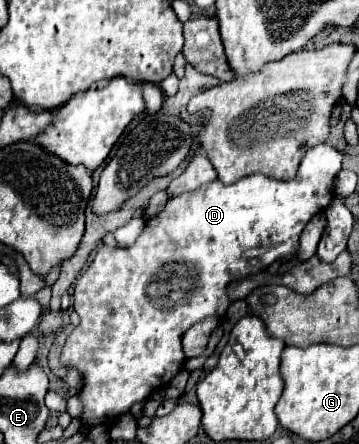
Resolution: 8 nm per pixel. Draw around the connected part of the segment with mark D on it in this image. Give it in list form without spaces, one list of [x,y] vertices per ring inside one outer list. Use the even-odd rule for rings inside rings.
[[[320,144],[304,154],[300,170],[292,180],[270,180],[264,174],[246,176],[230,186],[214,180],[194,192],[170,198],[164,210],[146,222],[130,248],[102,246],[96,252],[88,270],[74,284],[72,308],[80,316],[80,326],[68,336],[60,358],[64,366],[76,368],[84,376],[80,400],[84,404],[82,422],[86,426],[114,420],[128,412],[134,402],[146,400],[156,390],[166,388],[184,364],[180,344],[184,332],[204,318],[226,314],[230,306],[230,282],[254,276],[274,260],[282,258],[288,262],[296,258],[304,226],[318,212],[326,210],[334,198],[334,178],[340,172],[340,164],[342,154],[328,144]],[[250,248],[270,250],[260,258],[246,258],[246,250]]]

